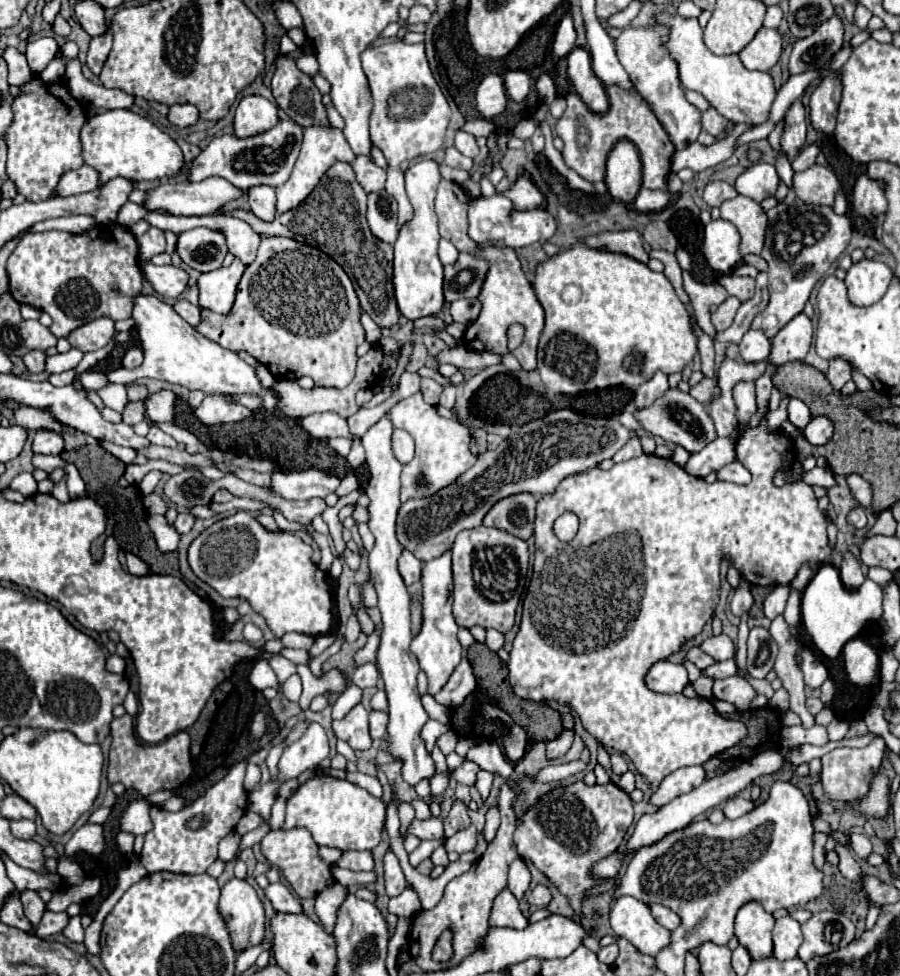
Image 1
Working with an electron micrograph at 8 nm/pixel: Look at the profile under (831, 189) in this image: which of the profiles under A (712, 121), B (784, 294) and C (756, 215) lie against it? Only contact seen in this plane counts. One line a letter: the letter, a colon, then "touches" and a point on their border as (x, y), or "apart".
A: apart
B: touches (813, 204)
C: apart

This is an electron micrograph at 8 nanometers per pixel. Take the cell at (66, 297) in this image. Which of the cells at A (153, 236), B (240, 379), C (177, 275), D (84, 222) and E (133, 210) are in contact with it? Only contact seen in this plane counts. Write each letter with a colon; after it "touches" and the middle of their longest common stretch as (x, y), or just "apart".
A: touches (138, 250)
B: touches (133, 304)
C: touches (141, 272)
D: touches (63, 230)
E: touches (121, 224)

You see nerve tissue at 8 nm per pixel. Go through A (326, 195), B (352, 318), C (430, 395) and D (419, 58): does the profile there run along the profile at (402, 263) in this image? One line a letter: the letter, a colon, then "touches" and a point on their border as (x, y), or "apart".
A: touches (392, 282)
B: apart
C: apart
D: touches (408, 200)

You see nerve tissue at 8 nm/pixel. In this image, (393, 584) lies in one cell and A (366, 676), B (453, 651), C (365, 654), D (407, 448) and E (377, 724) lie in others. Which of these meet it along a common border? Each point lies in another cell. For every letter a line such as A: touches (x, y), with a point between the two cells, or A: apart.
A: touches (377, 668)
B: touches (412, 654)
C: touches (378, 646)
D: touches (393, 450)
E: touches (387, 724)

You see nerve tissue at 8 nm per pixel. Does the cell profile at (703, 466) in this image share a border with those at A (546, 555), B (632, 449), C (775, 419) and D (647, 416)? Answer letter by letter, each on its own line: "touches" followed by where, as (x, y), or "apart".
A: touches (692, 475)
B: apart
C: apart
D: touches (704, 447)

